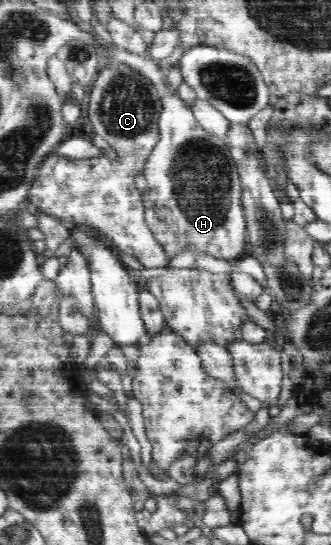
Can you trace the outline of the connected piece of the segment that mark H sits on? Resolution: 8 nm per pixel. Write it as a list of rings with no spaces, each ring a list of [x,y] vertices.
[[[168,85],[159,87],[162,100],[160,112],[159,142],[145,163],[143,174],[147,187],[141,194],[144,205],[144,220],[150,233],[162,245],[169,260],[182,251],[203,252],[222,260],[236,260],[244,255],[247,231],[245,212],[241,207],[241,181],[237,166],[225,140],[209,134],[196,121],[192,110],[176,92],[169,93]]]

